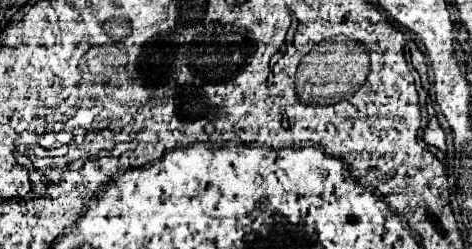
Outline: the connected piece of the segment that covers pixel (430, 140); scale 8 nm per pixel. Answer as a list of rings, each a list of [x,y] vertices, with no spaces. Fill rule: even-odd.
[[[427,98],[427,113],[429,115],[429,120],[422,139],[427,145],[434,146],[443,153],[446,153],[446,135],[439,124],[437,115],[433,109],[432,101],[429,98]]]

